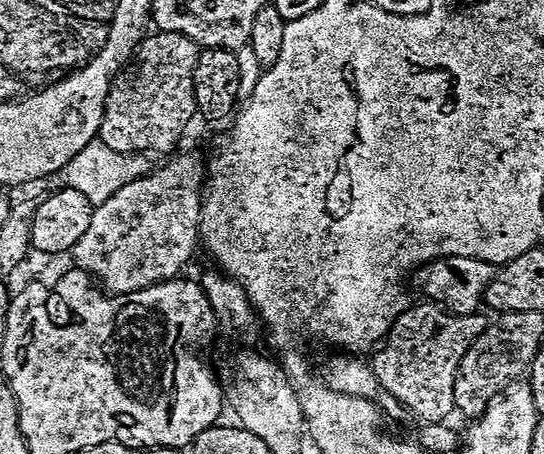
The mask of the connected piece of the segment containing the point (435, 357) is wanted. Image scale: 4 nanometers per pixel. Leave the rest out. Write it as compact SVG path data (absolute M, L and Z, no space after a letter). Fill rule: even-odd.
M420 301L420 304L418 304L417 307L416 304L410 305L397 319L395 319L394 322L392 322L392 327L388 330L388 334L384 336L379 346L371 352L371 355L373 355L372 359L370 358L370 366L374 376L377 377L378 381L381 383L382 389L384 389L386 393L390 393L391 396L396 397L413 416L416 417L417 415L417 420L419 420L421 424L442 423L449 418L447 416L448 414L453 414L456 405L456 402L454 401L454 377L458 373L458 365L462 361L462 357L467 353L469 345L484 332L486 319L483 319L482 316L483 314L480 313L474 315L450 315L443 307L438 307L436 304L427 301Z

